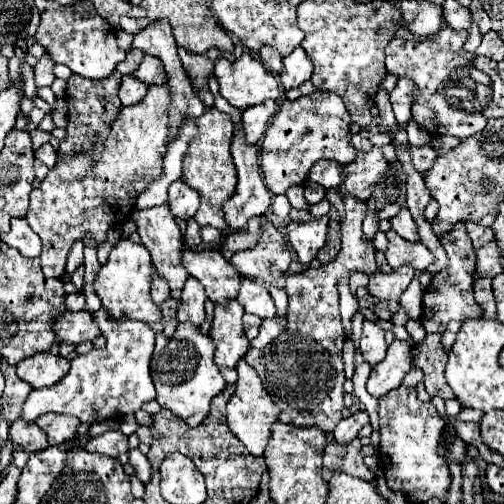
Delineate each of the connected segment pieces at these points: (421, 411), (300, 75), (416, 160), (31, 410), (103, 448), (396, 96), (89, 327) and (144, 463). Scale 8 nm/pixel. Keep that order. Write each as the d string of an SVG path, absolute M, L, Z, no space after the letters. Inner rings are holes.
M399 386L389 392L389 396L383 396L379 400L379 424L379 458L383 460L389 490L399 490L407 498L415 498L417 502L427 502L431 498L445 502L452 476L447 462L435 452L443 436L443 418L435 410L435 406L431 402L421 402L415 388Z
M299 46L289 56L283 56L283 70L279 72L283 90L293 90L299 84L307 82L311 78L313 64L309 64L309 58L305 56L305 50Z
M427 144L427 146L421 146L421 148L411 148L411 162L413 162L415 168L419 168L421 176L425 176L425 172L431 170L431 166L435 162L433 146Z
M107 320L107 346L91 350L71 360L69 374L55 386L33 390L21 410L21 420L35 422L41 414L69 414L81 422L101 422L137 412L145 402L155 400L157 392L151 380L149 364L155 346L155 332L137 322L109 322Z
M119 430L117 432L105 432L97 438L91 438L87 444L85 444L85 450L87 452L99 452L99 454L105 454L105 456L111 456L111 458L117 458L119 454L127 452L127 436L121 434Z
M399 78L395 90L389 94L391 108L395 114L395 120L399 124L407 124L411 120L411 102L413 102L413 82Z
M85 310L65 312L61 318L57 318L57 324L53 324L53 326L55 326L57 338L61 342L73 344L73 346L79 346L83 342L93 342L101 334L95 320Z
M129 450L129 464L135 468L137 478L147 484L151 478L151 464L147 460L147 456L143 456L139 450Z

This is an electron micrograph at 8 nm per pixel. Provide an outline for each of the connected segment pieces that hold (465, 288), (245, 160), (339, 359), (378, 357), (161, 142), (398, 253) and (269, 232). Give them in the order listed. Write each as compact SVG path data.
M463 222L455 224L453 232L445 238L441 238L441 246L445 248L447 256L449 256L449 266L445 270L441 270L439 274L435 274L431 278L431 284L425 290L425 298L423 298L423 316L421 316L421 324L427 330L427 334L433 332L443 332L445 326L451 320L459 320L465 322L469 318L479 318L481 316L481 308L473 298L473 282L471 282L471 274L473 274L473 264L475 264L475 250L469 244L469 236L465 232Z
M239 132L239 134L233 138L231 154L233 154L233 162L235 162L235 166L237 166L237 178L239 178L239 182L237 182L237 188L235 188L233 196L223 202L223 212L225 212L225 220L227 220L227 230L221 232L221 238L211 244L213 250L221 250L221 248L223 248L223 242L225 242L225 238L227 238L229 234L245 232L249 218L253 218L253 216L263 216L263 214L267 212L267 208L271 206L271 192L269 192L269 188L263 184L263 178L261 178L261 172L259 172L259 152L257 152L255 146L245 144L243 132Z
M345 196L345 218L341 226L341 250L337 258L319 270L305 270L301 274L285 276L288 296L287 328L265 350L249 350L245 360L257 370L271 400L281 408L279 420L293 426L317 426L325 434L333 432L343 418L343 326L339 320L339 278L349 278L353 272L367 276L377 272L375 248L363 236L361 224L367 214L367 202Z
M365 320L365 326L363 326L363 336L361 336L361 354L363 358L371 364L371 366L377 366L379 362L385 360L385 354L387 354L387 344L385 344L385 338L383 338L383 328L377 326L375 322L369 322Z
M167 84L153 86L147 90L147 96L135 104L125 106L121 110L121 116L113 122L109 140L105 142L105 152L101 152L101 158L97 162L89 160L89 154L81 154L77 158L65 158L55 168L49 170L45 180L39 188L31 192L31 204L27 212L27 222L33 228L33 232L39 234L43 240L43 252L41 252L41 268L45 278L61 278L65 272L67 254L75 240L85 240L85 234L91 234L93 240L99 244L105 242L109 228L121 226L127 222L129 214L135 208L135 198L163 174L163 156L167 152L165 140L167 140L167 128L169 128L169 90Z
M393 230L387 232L387 240L389 240L389 248L385 252L385 258L393 270L403 264L409 264L415 270L425 272L435 262L435 256L421 242L409 244L401 236L397 236L397 232Z
M267 222L257 246L251 250L235 252L229 262L241 276L259 278L265 284L273 284L287 274L291 252L283 234L271 222Z

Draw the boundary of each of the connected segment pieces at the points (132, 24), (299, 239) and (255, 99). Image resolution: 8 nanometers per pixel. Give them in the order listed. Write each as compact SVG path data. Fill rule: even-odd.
M121 18L121 30L125 30L127 34L137 34L141 30L145 30L151 22L149 20L137 20L137 18Z
M323 216L323 218L311 218L307 222L291 222L287 226L287 234L289 234L291 246L297 252L297 260L307 268L311 266L317 252L325 246L327 222L329 218Z
M245 52L237 62L219 58L215 62L215 78L219 82L221 96L239 110L261 104L267 98L279 98L277 78L249 52Z

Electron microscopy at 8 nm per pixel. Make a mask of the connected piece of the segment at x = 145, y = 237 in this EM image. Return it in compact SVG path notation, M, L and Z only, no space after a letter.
M161 204L161 206L155 206L155 208L149 208L149 210L135 210L131 214L131 218L137 222L137 234L141 236L141 242L143 246L151 252L151 258L153 258L153 264L157 266L159 274L169 282L169 288L171 288L171 296L175 300L181 298L181 288L183 284L187 282L189 274L187 270L183 268L181 264L181 248L183 248L183 240L181 240L181 232L179 232L179 226L169 210L169 204Z

